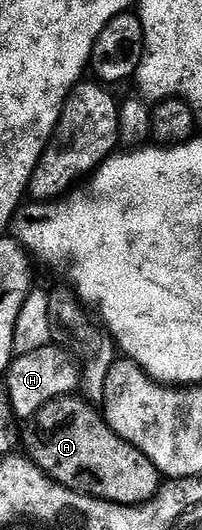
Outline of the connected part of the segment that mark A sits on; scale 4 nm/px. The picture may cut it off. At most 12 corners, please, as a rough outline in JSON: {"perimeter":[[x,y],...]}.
{"perimeter":[[79,395],[22,429],[22,449],[75,493],[140,505],[162,475]]}

